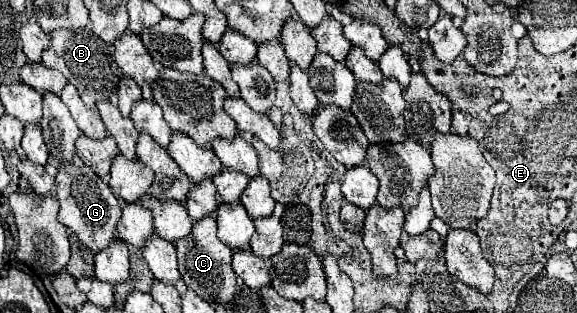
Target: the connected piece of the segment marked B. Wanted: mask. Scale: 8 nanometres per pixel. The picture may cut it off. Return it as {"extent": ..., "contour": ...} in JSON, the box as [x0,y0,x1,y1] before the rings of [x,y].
{"extent":[43,25,121,111],"contour":[[[89,25],[79,31],[71,31],[71,29],[53,31],[51,45],[43,53],[43,65],[61,71],[69,79],[69,83],[77,87],[85,107],[91,111],[97,111],[99,101],[109,101],[115,95],[115,89],[119,87],[121,81],[121,73],[115,65],[111,47],[103,43],[99,37],[95,37]]]}

